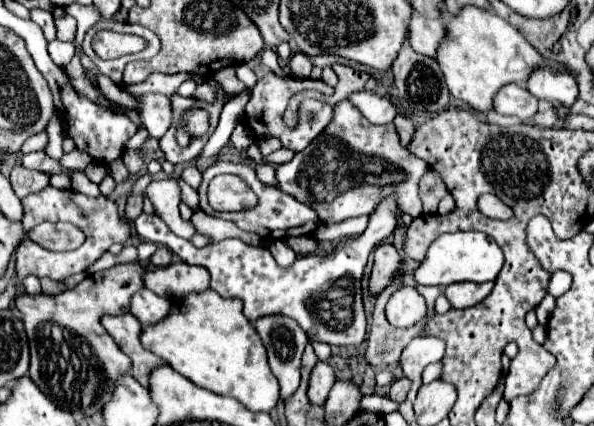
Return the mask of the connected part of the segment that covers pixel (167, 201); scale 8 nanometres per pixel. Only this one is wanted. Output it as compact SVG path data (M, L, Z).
M158 180L146 188L146 196L154 206L154 214L166 222L166 226L180 238L190 240L196 234L192 222L184 222L178 212L180 184L176 180Z

